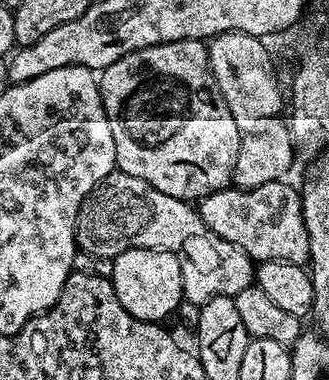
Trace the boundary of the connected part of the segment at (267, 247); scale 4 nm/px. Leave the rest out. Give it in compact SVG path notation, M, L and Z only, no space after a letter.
M284 179L263 182L263 186L238 190L230 186L215 194L207 194L199 202L201 221L219 238L227 238L239 246L254 262L291 262L302 266L309 263L309 235L305 213L301 211L302 193Z

